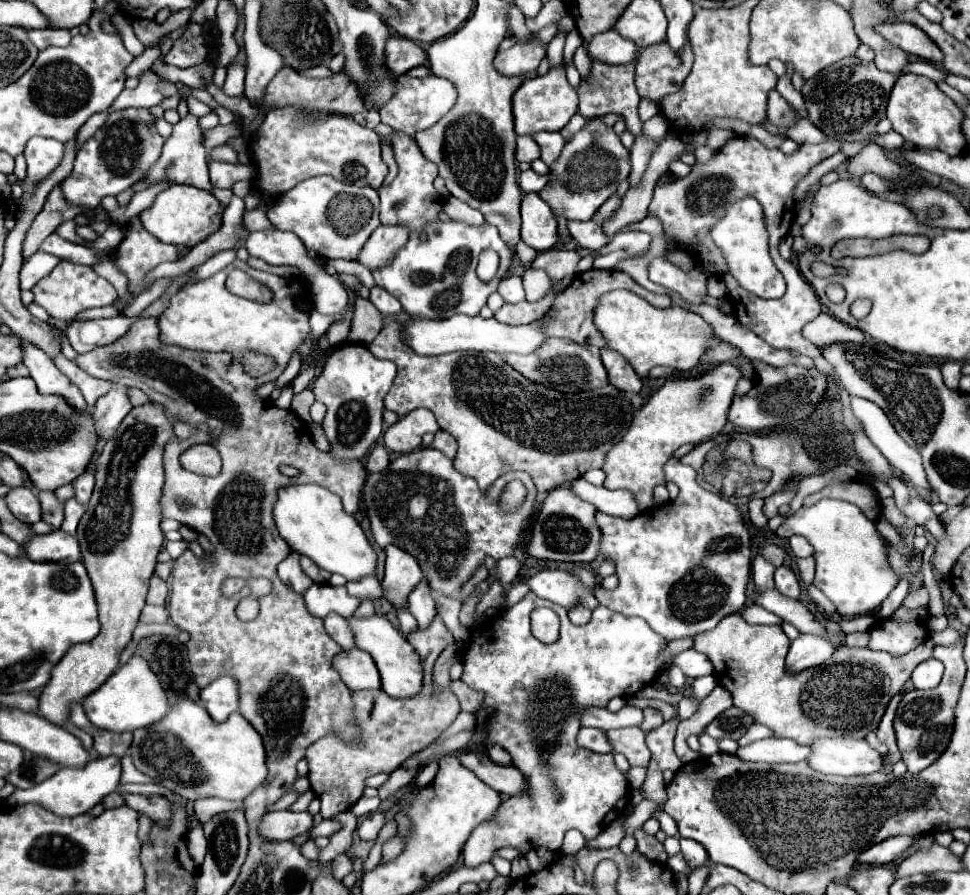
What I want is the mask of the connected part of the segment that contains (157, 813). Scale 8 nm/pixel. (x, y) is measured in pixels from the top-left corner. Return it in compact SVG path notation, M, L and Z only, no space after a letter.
M121 793L121 797L125 799L125 805L129 805L131 809L145 813L149 819L159 821L159 823L167 823L171 819L169 811L171 811L171 803L169 799L161 797L161 795L133 795L133 793Z

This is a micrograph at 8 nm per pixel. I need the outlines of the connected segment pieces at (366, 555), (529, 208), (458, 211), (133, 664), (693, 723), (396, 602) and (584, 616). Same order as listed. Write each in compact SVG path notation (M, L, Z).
M311 483L279 487L277 501L273 505L273 519L279 535L287 539L291 551L307 555L329 573L339 573L347 581L373 575L377 561L373 547L369 545L355 517L345 513L345 509L341 507L341 499L329 489Z
M529 193L521 201L521 239L535 251L549 251L557 247L557 219L551 213L549 205L537 195Z
M449 197L449 199L445 201L443 211L447 213L447 217L449 217L449 219L465 221L465 223L471 223L471 225L479 225L479 223L483 223L483 221L485 221L485 219L483 219L483 215L481 215L477 209L469 207L467 203L463 203L463 201L455 199L455 197Z
M135 655L125 665L121 665L95 693L91 693L91 697L83 701L83 709L95 727L125 733L149 727L163 719L169 711L169 703L157 675L149 669L143 657Z
M715 687L703 701L701 701L701 707L697 709L697 713L685 721L679 723L677 727L677 737L675 737L675 753L691 753L691 755L697 755L695 751L691 751L685 743L685 739L691 735L691 733L703 733L705 727L717 717L721 715L725 709L729 709L733 705L733 699L731 699L731 693L723 687Z
M387 547L387 563L385 563L385 577L383 577L383 591L387 595L387 601L391 601L393 607L407 605L409 593L417 587L417 583L423 579L423 573L419 571L419 565L411 555L405 551L399 551L399 547Z
M577 607L575 611L569 611L569 619L571 619L573 625L585 625L591 619L591 611L583 609L583 607Z

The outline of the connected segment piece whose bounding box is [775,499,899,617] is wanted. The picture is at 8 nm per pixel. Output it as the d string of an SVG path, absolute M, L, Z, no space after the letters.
M823 499L811 507L801 507L797 513L787 517L775 533L777 537L801 535L813 545L813 557L817 561L813 585L829 597L841 617L877 611L887 595L897 587L899 579L889 565L887 541L879 535L875 523L869 521L859 507L847 501Z

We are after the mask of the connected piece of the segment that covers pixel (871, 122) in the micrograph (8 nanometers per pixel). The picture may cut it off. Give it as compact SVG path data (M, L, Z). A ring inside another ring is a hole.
M857 57L841 59L807 79L801 93L811 123L825 135L839 135L845 141L861 141L875 131L879 119L885 117L887 99L895 83L895 75L881 71L875 63L863 63Z

